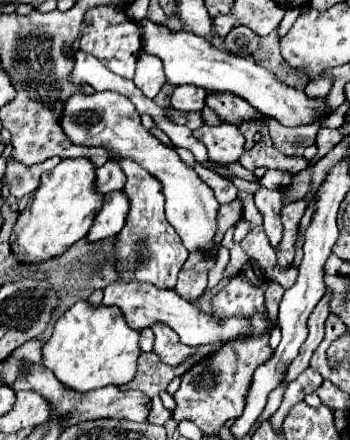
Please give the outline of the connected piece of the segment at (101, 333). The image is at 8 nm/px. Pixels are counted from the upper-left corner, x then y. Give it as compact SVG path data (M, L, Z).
M77 301L57 323L51 339L43 345L41 363L69 389L87 393L107 385L123 387L133 381L139 357L139 331L131 329L119 309L91 307L87 301Z

